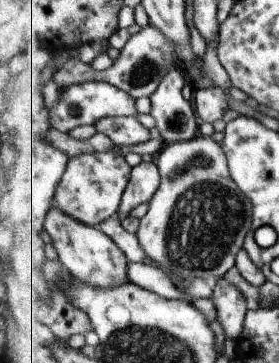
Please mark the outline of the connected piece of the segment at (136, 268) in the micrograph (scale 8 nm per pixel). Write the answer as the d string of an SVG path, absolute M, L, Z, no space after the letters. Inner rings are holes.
M129 262L127 266L127 276L129 280L135 284L141 285L141 288L149 289L158 295L168 297L169 299L182 299L193 301L191 297L184 294L173 286L171 278L167 274L163 274L159 268L149 266L149 264Z

